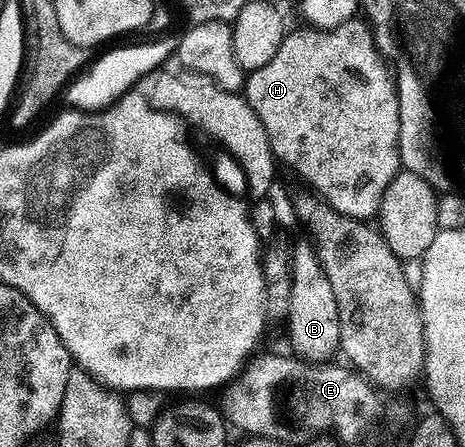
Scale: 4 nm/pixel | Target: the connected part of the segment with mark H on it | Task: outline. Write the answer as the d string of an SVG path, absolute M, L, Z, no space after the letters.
M357 21L343 22L333 30L304 28L305 30L297 30L294 34L293 31L286 33L285 39L279 44L279 52L275 52L275 56L271 56L271 61L268 64L263 64L263 68L248 71L247 77L244 79L243 97L251 104L255 116L259 116L259 124L263 124L263 128L267 132L267 140L273 149L274 159L280 165L282 162L283 165L290 166L299 177L306 178L314 186L310 187L339 212L352 218L369 220L372 219L372 214L374 217L380 211L381 197L387 184L391 184L391 180L402 169L401 153L397 147L399 104L397 103L394 75L391 73L386 59L381 57L381 51L378 50L377 43L373 40L372 29L364 21L361 21L362 23Z

